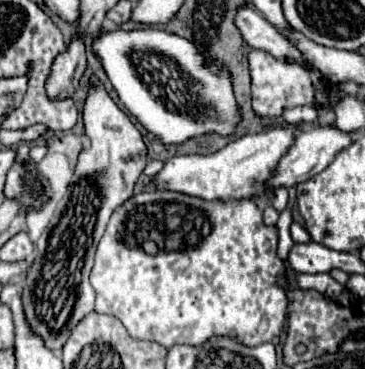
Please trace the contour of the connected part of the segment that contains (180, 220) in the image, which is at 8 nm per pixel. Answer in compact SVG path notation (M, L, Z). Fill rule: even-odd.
M159 188L137 192L135 196L131 196L125 204L121 204L113 212L113 216L111 216L107 228L105 228L105 234L99 240L99 246L97 246L97 252L95 252L95 264L93 264L93 270L91 270L91 286L95 290L95 312L119 318L133 338L151 340L151 342L157 342L165 348L173 348L175 344L199 346L199 344L207 342L211 336L229 336L243 346L256 347L281 336L285 322L287 322L287 306L289 306L287 286L279 286L281 278L287 278L287 266L277 256L277 228L267 226L263 222L263 212L253 200L225 200L225 202L203 200L203 198L195 198L195 196L187 196L187 194L171 192L171 190L159 190ZM139 230L151 230L153 242L155 244L171 244L171 252L145 254L143 248L135 240L149 240L149 236L141 236Z

